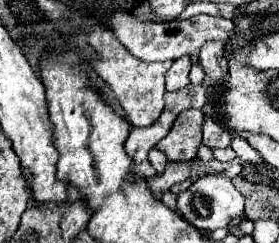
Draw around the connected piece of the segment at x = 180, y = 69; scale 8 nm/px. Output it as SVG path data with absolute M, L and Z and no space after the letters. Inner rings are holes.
M188 55L176 59L166 73L166 91L176 91L176 89L186 87L190 83L190 79L188 79L190 67L192 67L192 61Z

